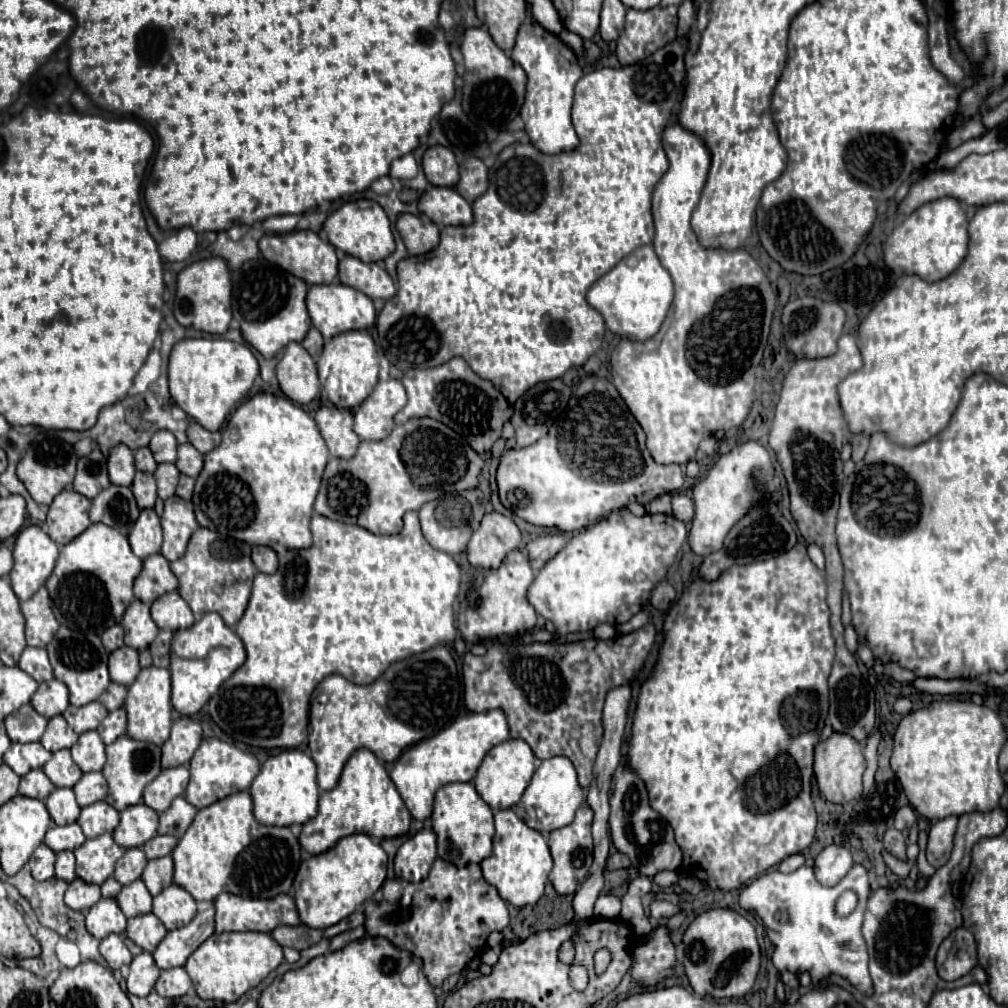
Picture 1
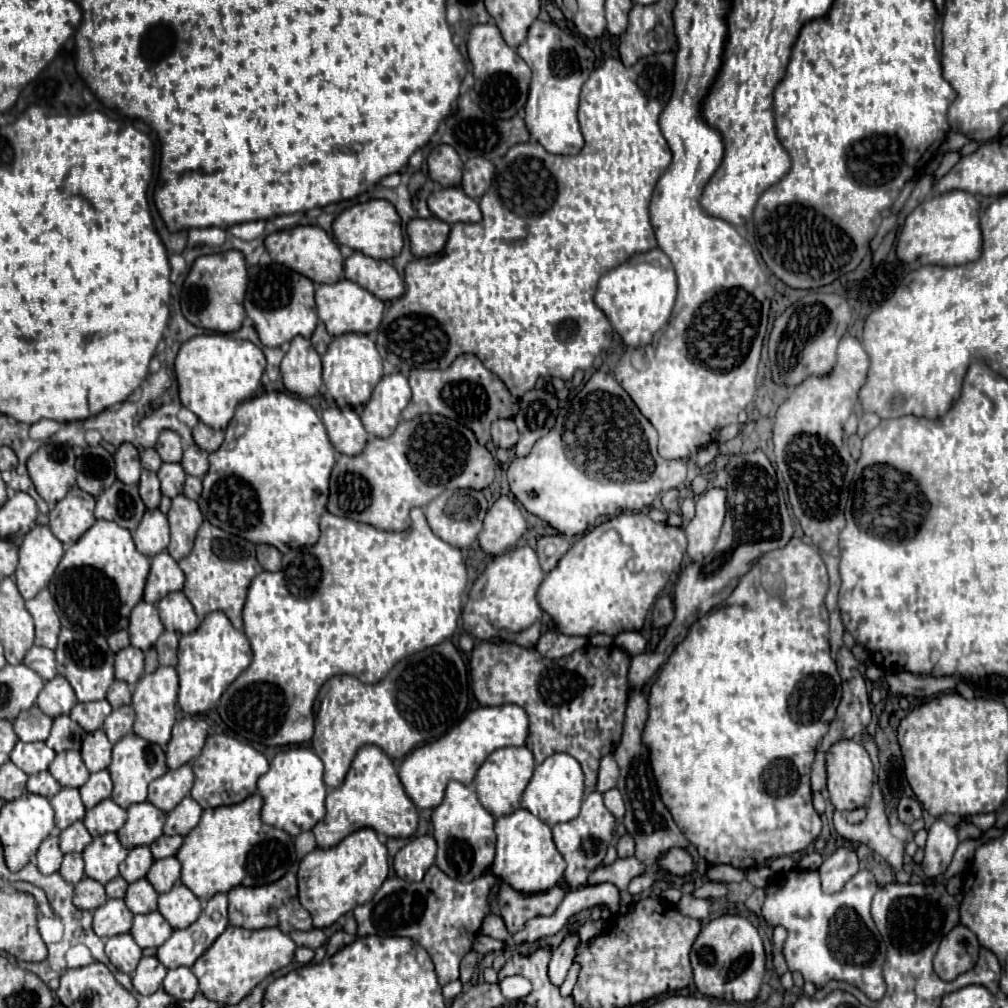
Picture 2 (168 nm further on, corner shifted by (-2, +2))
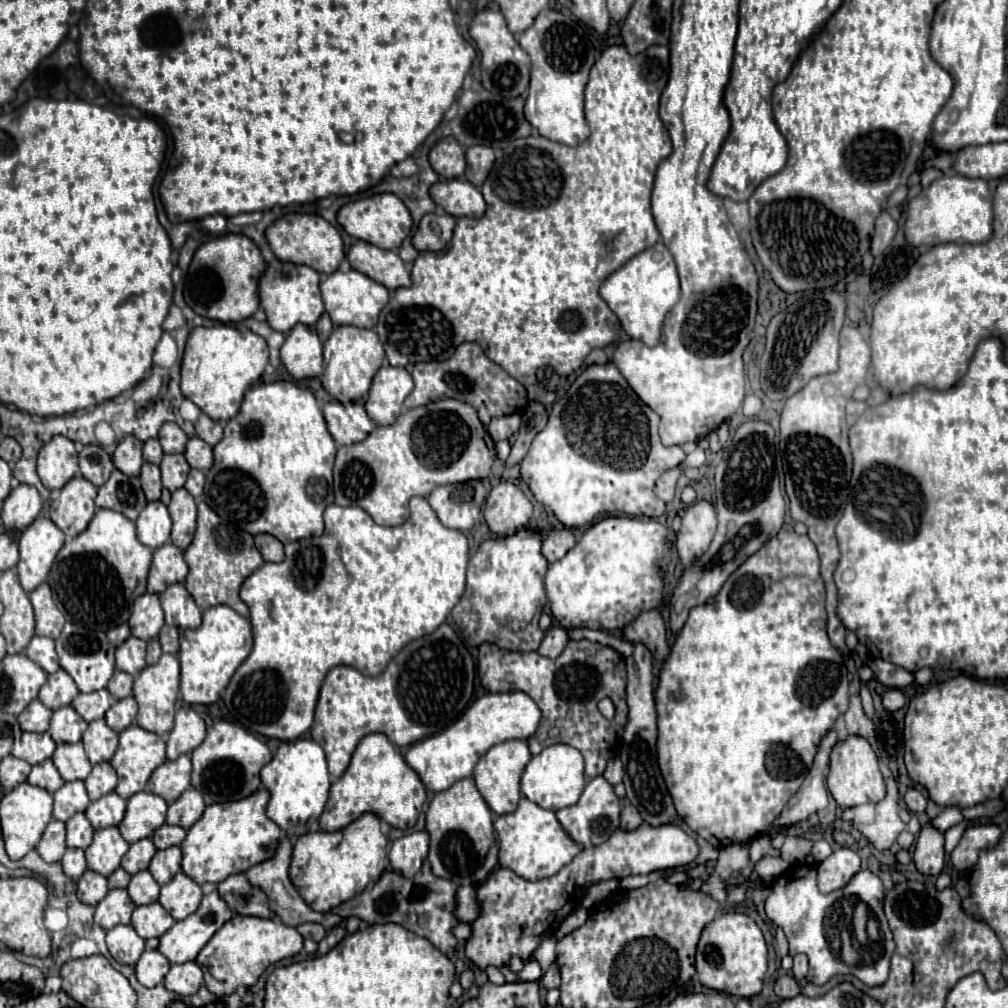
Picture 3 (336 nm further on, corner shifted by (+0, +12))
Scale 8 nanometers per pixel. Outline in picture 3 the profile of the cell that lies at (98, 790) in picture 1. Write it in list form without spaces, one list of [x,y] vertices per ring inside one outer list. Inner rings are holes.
[[[102,762],[92,768],[90,776],[84,782],[86,782],[86,790],[88,790],[90,800],[98,800],[100,796],[104,796],[116,788],[118,778],[116,778],[116,772],[110,766],[110,762]]]

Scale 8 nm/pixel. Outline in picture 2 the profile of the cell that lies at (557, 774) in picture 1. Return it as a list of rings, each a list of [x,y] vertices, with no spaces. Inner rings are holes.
[[[554,754],[536,766],[530,784],[522,796],[522,808],[538,816],[544,824],[556,826],[560,822],[570,822],[580,812],[580,802],[584,796],[584,774],[570,754]]]

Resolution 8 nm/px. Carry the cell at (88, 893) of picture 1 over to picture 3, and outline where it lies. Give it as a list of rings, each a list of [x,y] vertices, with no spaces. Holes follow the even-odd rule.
[[[86,870],[82,874],[82,878],[78,880],[78,898],[84,904],[96,906],[106,894],[108,894],[108,882],[106,882],[106,878],[102,874]]]

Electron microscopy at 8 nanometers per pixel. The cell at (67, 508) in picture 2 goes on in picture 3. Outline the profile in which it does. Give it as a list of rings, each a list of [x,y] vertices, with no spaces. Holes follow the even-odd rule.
[[[74,476],[60,492],[60,496],[50,504],[52,522],[66,534],[78,536],[90,524],[96,506],[96,486],[82,476]]]

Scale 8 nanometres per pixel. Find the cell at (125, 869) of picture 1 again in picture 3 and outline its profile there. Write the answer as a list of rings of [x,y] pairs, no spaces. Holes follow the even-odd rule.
[[[150,838],[138,840],[138,842],[130,844],[130,850],[128,850],[126,856],[122,858],[122,868],[124,868],[128,874],[136,874],[136,872],[140,872],[140,870],[146,870],[154,854],[156,854],[156,846],[152,844]]]

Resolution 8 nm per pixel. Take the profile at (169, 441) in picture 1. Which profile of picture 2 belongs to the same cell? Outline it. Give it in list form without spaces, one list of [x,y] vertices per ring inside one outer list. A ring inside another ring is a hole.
[[[164,430],[154,448],[164,462],[180,462],[182,458],[182,438],[174,430]]]

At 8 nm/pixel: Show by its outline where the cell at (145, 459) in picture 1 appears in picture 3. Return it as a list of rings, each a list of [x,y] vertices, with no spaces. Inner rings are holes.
[[[146,440],[144,442],[144,460],[150,462],[150,464],[158,464],[162,460],[164,452],[162,452],[162,446],[158,440]]]

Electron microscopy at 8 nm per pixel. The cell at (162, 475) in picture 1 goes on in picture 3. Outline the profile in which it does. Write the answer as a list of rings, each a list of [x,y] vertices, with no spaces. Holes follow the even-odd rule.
[[[166,454],[160,462],[160,470],[162,470],[162,484],[174,492],[178,488],[184,486],[186,482],[186,476],[190,472],[190,466],[184,458],[184,454]]]

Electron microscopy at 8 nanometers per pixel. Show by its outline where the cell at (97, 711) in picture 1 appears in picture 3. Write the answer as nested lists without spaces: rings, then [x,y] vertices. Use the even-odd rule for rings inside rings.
[[[96,690],[96,692],[90,692],[90,694],[78,694],[74,700],[72,700],[72,708],[86,720],[86,722],[92,722],[92,720],[98,720],[98,718],[104,718],[106,710],[116,702],[116,698],[112,698],[112,694],[108,690]]]

